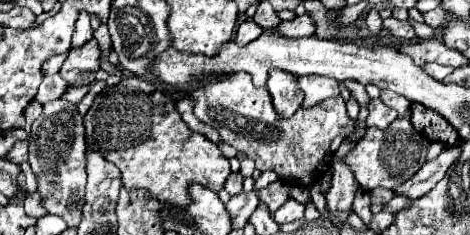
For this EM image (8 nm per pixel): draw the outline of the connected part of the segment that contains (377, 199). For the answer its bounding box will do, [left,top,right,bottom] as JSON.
[371,187,395,204]

